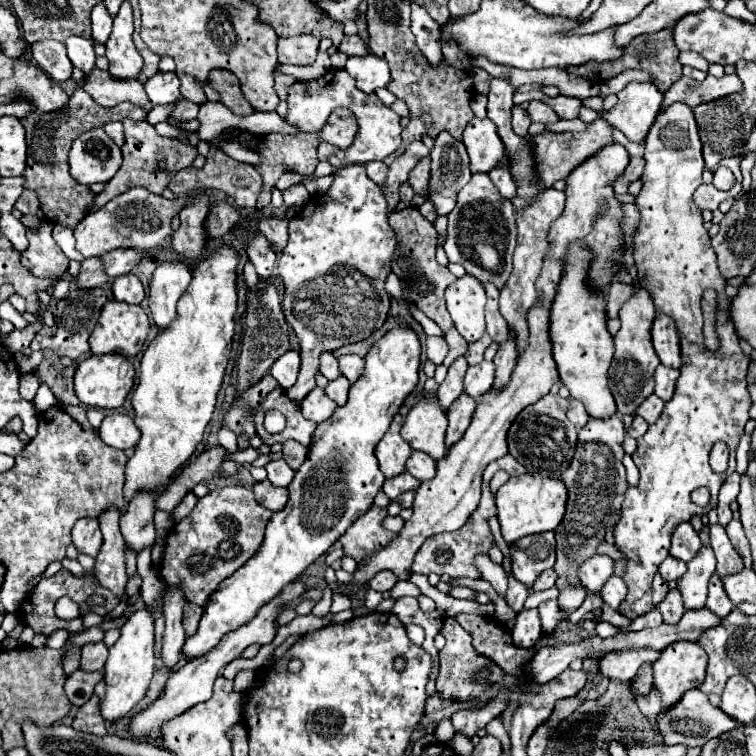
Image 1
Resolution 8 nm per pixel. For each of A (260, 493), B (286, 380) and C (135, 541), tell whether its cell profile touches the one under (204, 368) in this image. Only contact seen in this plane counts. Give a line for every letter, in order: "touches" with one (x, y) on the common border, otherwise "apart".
A: apart
B: apart
C: touches (141, 490)

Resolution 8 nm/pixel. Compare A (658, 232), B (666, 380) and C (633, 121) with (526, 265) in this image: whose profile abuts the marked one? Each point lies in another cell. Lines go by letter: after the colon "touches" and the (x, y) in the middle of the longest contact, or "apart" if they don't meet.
A: apart
B: apart
C: apart

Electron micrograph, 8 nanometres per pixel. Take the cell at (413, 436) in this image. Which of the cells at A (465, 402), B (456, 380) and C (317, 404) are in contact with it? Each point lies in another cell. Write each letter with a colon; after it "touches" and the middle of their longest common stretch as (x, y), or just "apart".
A: touches (446, 429)
B: touches (440, 407)
C: apart

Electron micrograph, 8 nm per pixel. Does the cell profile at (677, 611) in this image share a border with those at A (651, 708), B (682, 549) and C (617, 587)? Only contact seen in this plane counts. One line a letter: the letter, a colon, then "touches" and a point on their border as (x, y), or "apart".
A: apart
B: apart
C: apart

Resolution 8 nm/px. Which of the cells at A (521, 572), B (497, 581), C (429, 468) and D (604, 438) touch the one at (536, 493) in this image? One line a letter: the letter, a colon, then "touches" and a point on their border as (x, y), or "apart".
A: touches (530, 534)
B: apart
C: apart
D: touches (566, 503)

